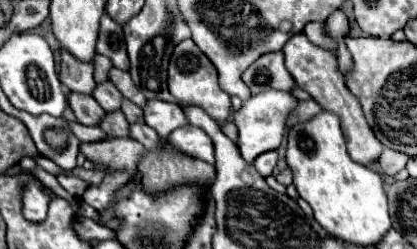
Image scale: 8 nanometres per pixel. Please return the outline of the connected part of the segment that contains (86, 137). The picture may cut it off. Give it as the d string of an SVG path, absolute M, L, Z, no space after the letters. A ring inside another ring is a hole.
M77 121L69 123L73 125L73 135L81 141L81 143L95 143L95 141L103 141L103 139L109 139L109 135L105 135L99 127L85 127Z

